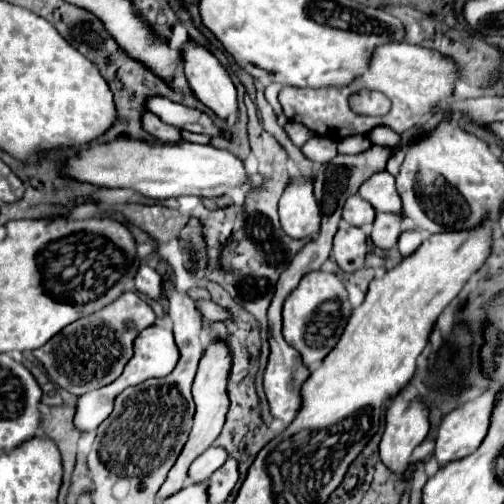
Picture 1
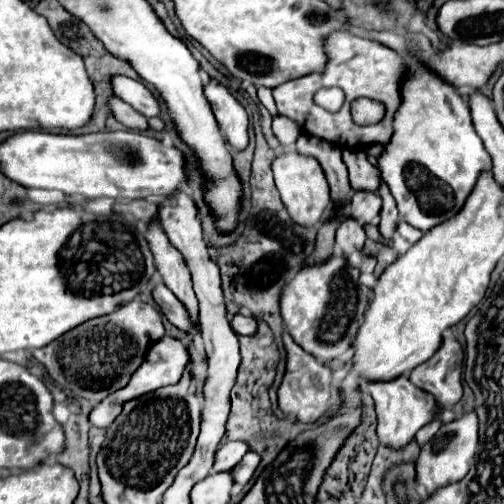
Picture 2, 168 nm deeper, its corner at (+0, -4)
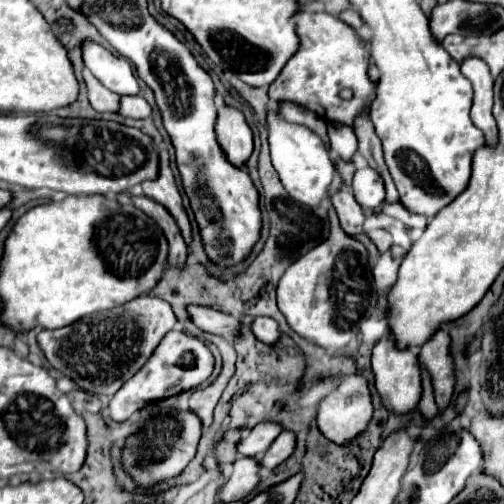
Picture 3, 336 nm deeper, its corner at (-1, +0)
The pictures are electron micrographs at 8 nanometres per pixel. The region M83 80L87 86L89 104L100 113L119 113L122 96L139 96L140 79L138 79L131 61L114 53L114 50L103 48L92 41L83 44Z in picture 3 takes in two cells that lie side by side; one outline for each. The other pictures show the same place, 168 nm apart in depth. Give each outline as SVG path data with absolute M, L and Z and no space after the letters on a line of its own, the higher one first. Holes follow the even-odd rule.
M92 41L83 44L85 69L104 84L105 88L122 96L139 96L140 79L138 79L131 61L103 48Z
M83 69L83 80L87 86L89 104L100 113L119 113L121 97L119 94L105 88L100 80L95 78L88 69Z

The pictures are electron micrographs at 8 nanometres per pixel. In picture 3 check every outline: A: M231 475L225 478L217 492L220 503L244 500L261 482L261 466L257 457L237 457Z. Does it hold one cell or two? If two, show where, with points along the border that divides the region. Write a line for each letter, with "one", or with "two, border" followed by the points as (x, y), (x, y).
A: one

